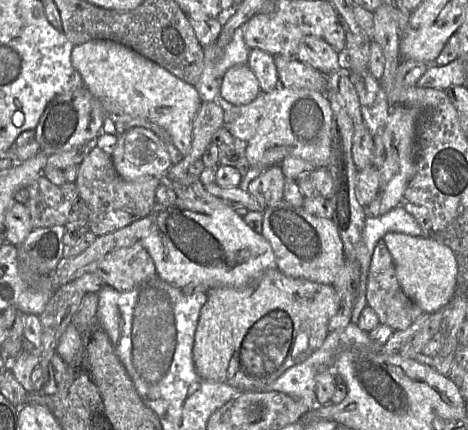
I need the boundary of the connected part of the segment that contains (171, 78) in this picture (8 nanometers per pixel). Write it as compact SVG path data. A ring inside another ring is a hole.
M90 40L75 45L71 52L71 63L80 73L84 86L102 103L108 117L143 117L164 128L183 157L190 153L192 123L202 104L194 86L111 40Z

